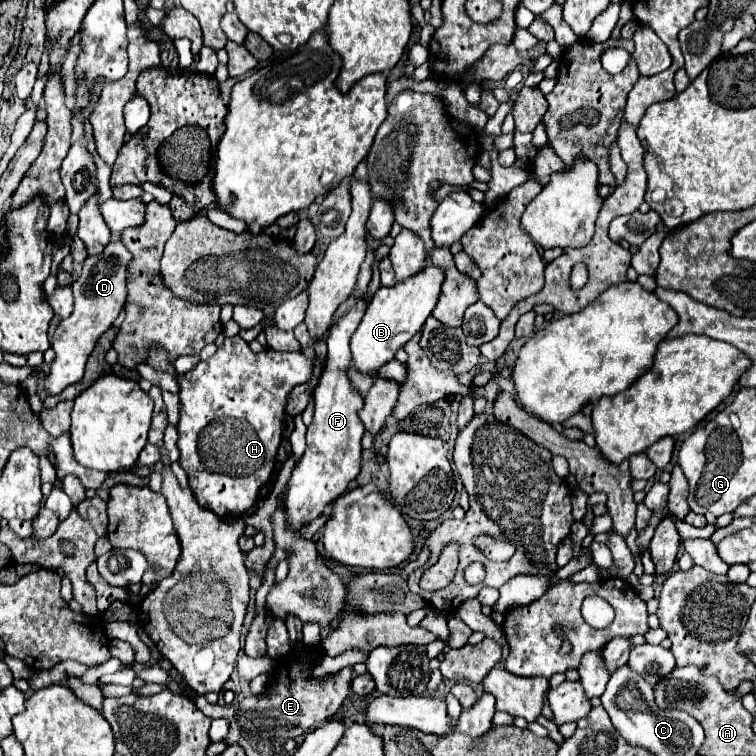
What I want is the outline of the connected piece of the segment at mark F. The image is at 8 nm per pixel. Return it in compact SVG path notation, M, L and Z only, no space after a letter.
M361 298L349 314L331 326L331 334L327 338L329 354L315 388L315 416L307 428L307 448L301 460L295 464L283 496L283 512L291 530L301 530L305 524L321 516L327 504L347 490L349 482L359 474L361 468L361 438L365 434L365 426L359 422L359 410L363 408L363 398L351 386L347 368L351 364L349 338L357 330L363 312L365 302Z

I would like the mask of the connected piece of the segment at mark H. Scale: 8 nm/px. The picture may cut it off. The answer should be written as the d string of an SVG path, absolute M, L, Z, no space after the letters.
M241 336L225 338L225 344L215 352L207 362L199 362L191 372L179 374L167 358L167 350L157 344L149 346L147 364L159 372L169 372L179 382L179 400L181 400L181 416L179 416L179 440L177 448L181 452L179 464L189 474L191 488L195 490L197 502L215 512L221 518L239 516L247 512L257 496L259 488L269 480L277 448L283 436L283 420L285 420L285 402L289 392L297 386L309 382L313 378L313 362L307 360L301 352L275 352L271 348L263 352L253 352L249 344Z

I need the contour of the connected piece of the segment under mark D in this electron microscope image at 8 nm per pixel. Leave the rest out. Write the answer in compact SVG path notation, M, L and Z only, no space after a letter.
M113 238L99 256L89 256L83 262L81 276L71 284L75 296L73 314L67 320L61 320L53 334L53 350L55 360L51 364L51 372L45 380L45 390L49 394L59 394L65 386L75 384L83 378L85 362L95 348L97 338L107 332L113 320L119 316L125 300L127 300L127 266L131 262L131 252L123 246L121 238Z

